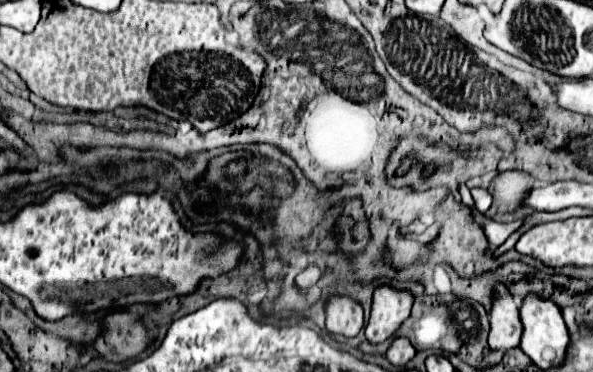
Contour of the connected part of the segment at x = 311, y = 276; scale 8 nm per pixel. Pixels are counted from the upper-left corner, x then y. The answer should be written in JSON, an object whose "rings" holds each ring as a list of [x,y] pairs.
{"rings":[[[308,266],[308,268],[304,268],[298,276],[296,276],[296,284],[300,286],[300,288],[308,288],[308,286],[312,286],[318,278],[320,278],[320,268],[318,266]]]}

